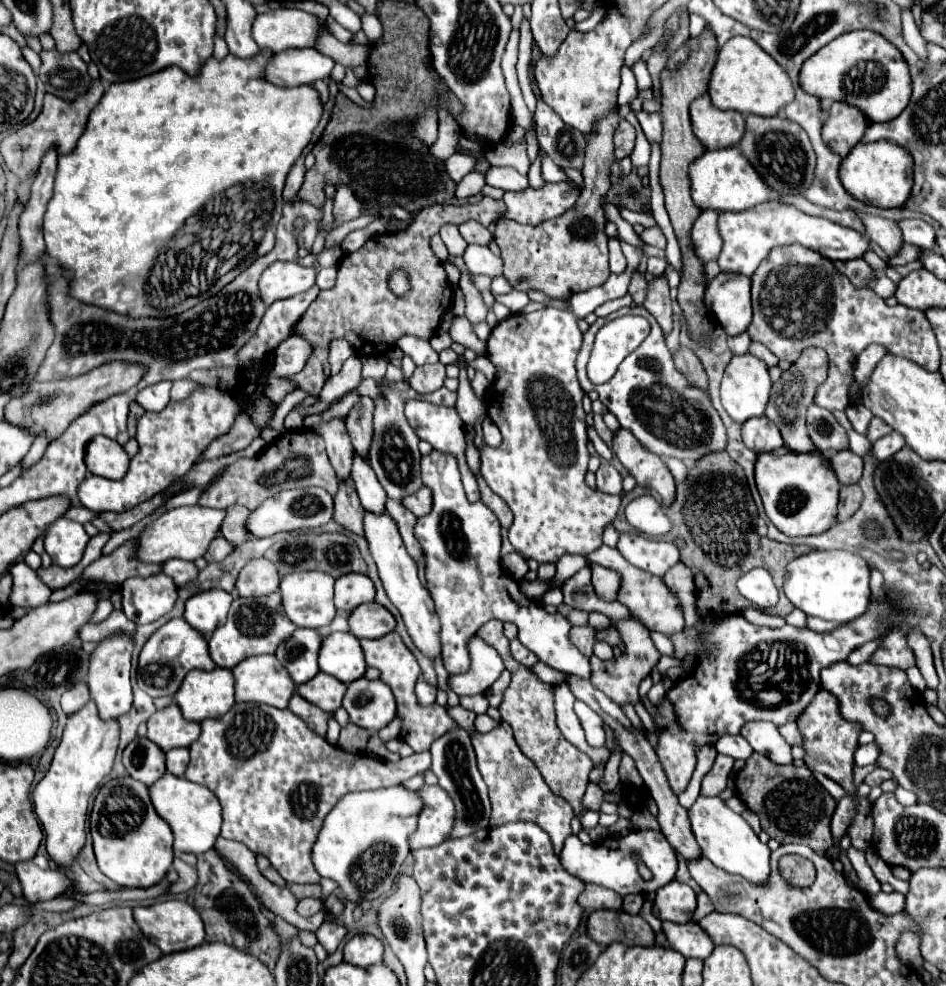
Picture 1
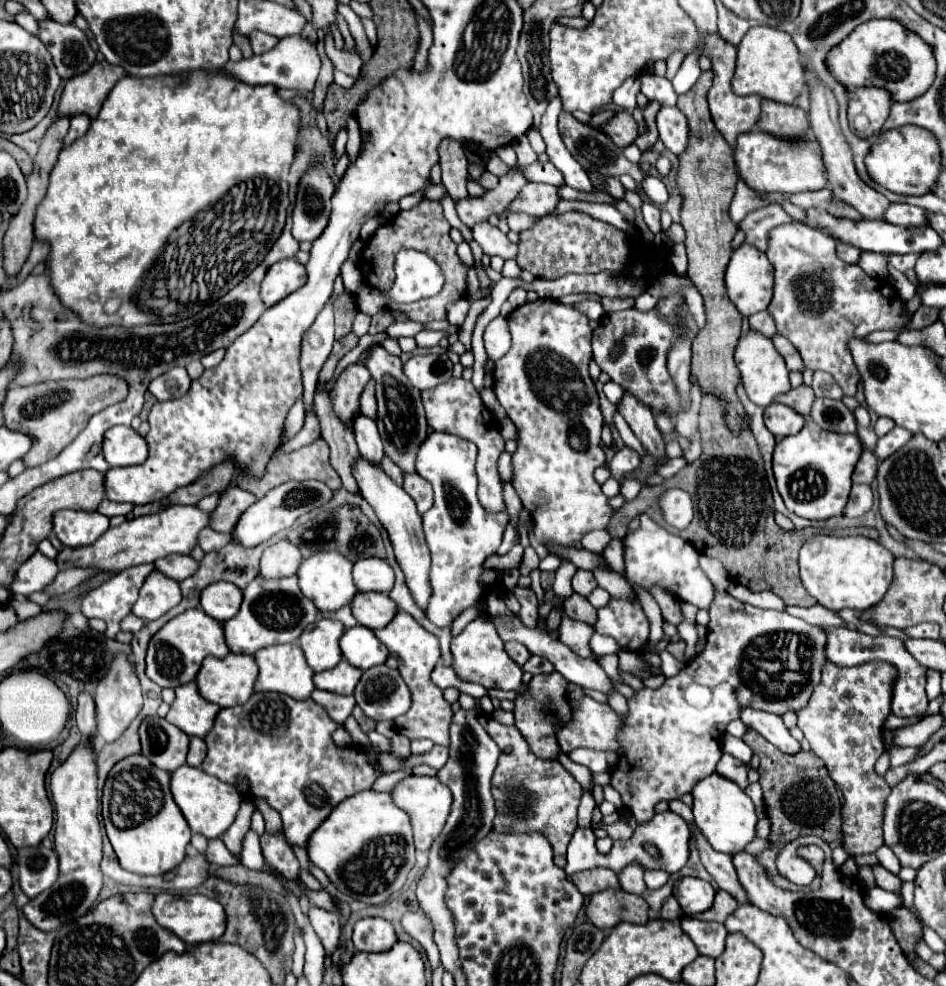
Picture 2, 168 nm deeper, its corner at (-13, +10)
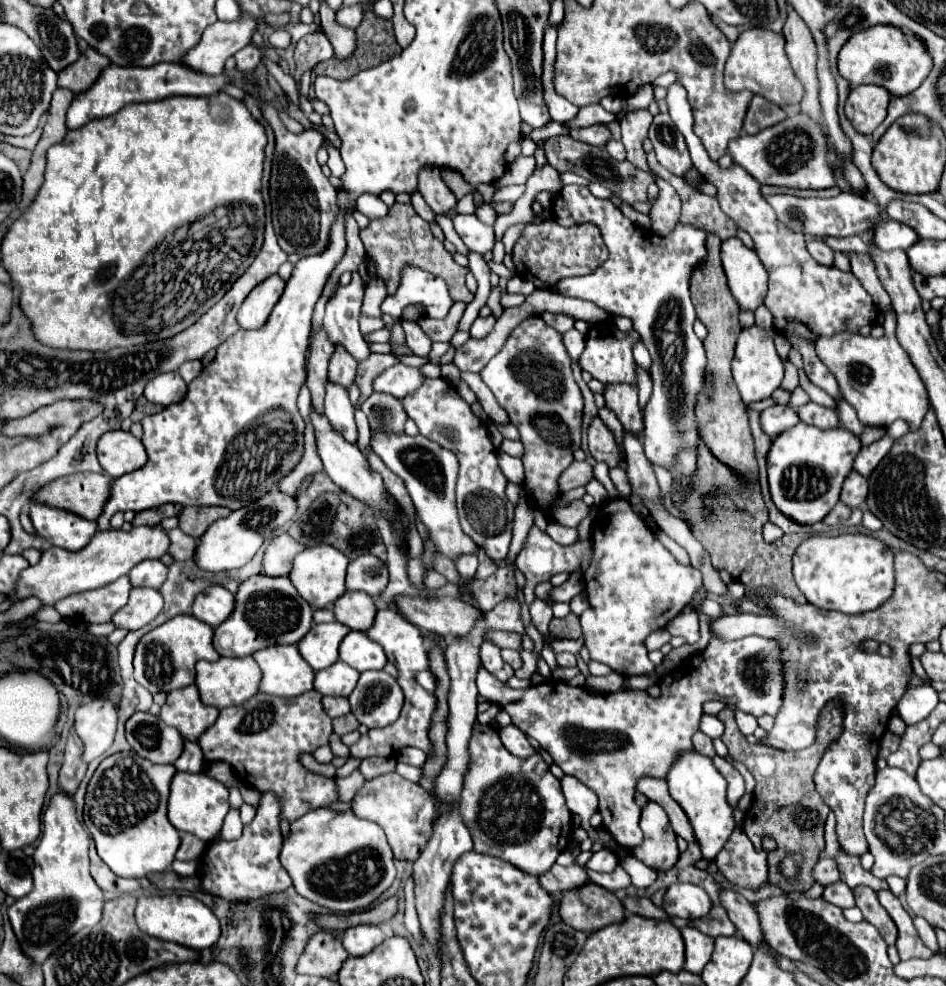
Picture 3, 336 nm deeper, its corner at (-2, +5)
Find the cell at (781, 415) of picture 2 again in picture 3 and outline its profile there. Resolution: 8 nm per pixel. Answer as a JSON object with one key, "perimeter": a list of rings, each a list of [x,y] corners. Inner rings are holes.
{"perimeter":[[[771,406],[761,412],[761,428],[769,438],[777,438],[795,424],[799,424],[799,416],[791,406]]]}

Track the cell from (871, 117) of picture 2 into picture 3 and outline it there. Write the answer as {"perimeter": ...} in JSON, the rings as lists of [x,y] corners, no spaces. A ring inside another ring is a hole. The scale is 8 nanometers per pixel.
{"perimeter":[[[879,86],[851,88],[845,102],[845,116],[857,132],[871,136],[871,132],[885,120],[889,100],[891,94]]]}

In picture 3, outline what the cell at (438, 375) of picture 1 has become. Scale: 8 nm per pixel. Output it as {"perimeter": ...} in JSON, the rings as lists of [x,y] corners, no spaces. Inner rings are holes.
{"perimeter":[[[395,364],[387,368],[375,382],[373,388],[379,392],[393,394],[395,398],[403,400],[407,394],[415,392],[425,380],[425,374],[419,368],[405,366],[405,364]]]}

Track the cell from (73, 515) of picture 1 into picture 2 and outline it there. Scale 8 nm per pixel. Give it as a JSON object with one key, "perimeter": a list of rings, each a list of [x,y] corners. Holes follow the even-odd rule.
{"perimeter":[[[104,499],[104,501],[100,503],[100,507],[98,507],[98,511],[100,511],[102,515],[106,515],[106,517],[128,515],[132,509],[134,509],[132,503],[114,503],[114,501],[108,501],[108,499]]]}

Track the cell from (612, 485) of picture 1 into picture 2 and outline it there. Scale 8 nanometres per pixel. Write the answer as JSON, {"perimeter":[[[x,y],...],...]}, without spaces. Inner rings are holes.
{"perimeter":[[[624,445],[610,461],[610,471],[612,471],[614,479],[624,481],[624,475],[632,473],[638,465],[640,465],[640,455],[634,449],[630,449],[628,445]]]}

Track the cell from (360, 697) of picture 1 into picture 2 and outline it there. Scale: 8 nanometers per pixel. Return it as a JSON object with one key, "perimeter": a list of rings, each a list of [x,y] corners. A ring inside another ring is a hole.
{"perimeter":[[[386,665],[366,669],[354,689],[354,697],[364,715],[374,721],[394,721],[412,705],[410,689],[404,683],[400,671]]]}

